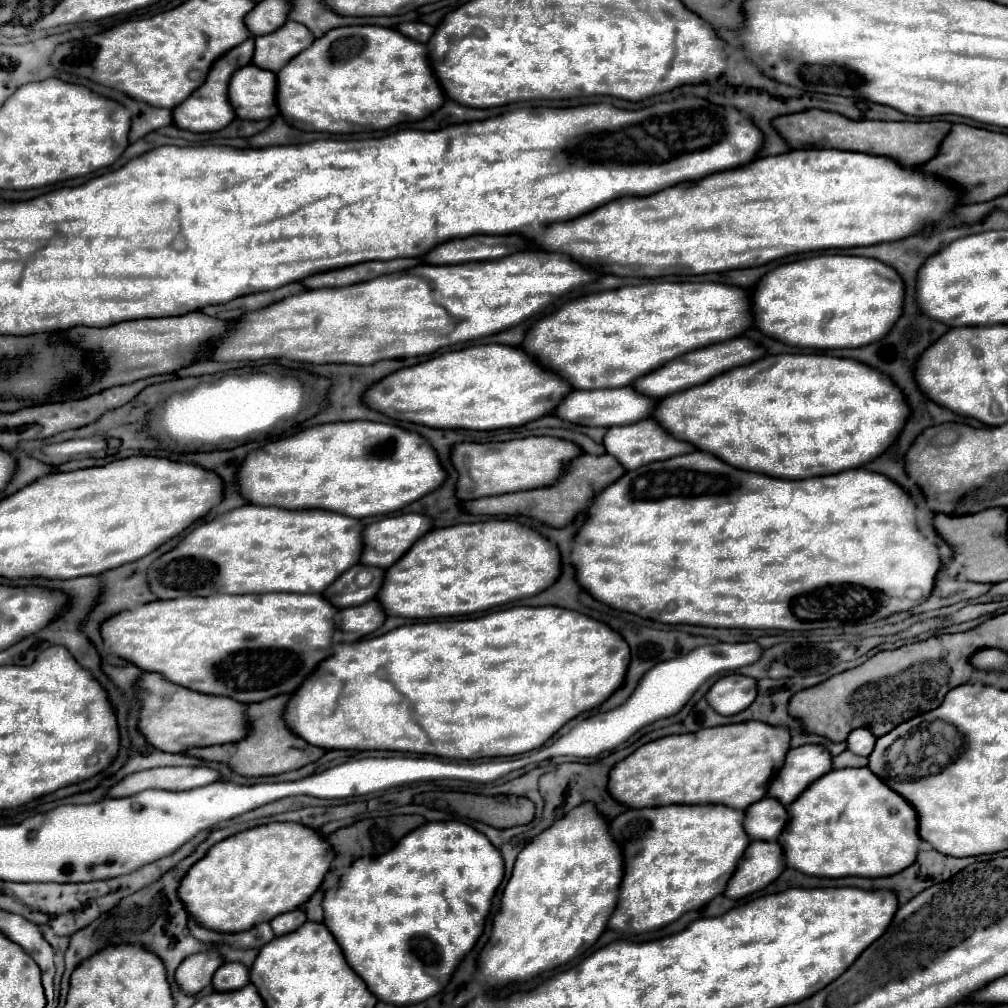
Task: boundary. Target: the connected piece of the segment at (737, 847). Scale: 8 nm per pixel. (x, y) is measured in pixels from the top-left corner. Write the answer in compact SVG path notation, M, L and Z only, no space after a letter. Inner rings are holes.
M660 806L626 810L610 822L610 836L622 848L624 854L624 878L618 892L616 910L610 916L608 930L638 936L644 932L660 930L676 922L690 910L702 910L712 898L720 896L736 870L736 862L748 846L748 836L740 828L744 810L732 810L726 806Z

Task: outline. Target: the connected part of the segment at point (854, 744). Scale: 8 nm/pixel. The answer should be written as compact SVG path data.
M858 728L856 732L850 732L848 740L846 740L846 750L850 750L852 754L858 754L858 756L868 756L874 748L874 742L876 738L866 730L866 728Z

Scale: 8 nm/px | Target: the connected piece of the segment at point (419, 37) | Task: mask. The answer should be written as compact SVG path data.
M402 22L396 26L396 30L420 44L426 44L434 32L434 26L428 26L424 22Z

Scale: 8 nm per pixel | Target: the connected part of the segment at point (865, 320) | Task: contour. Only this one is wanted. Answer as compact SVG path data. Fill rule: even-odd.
M822 254L798 262L790 262L786 266L778 266L768 272L752 296L756 296L756 328L766 336L772 336L790 346L804 348L860 348L882 340L904 310L904 282L900 274L874 258L862 256L842 256L842 254Z

